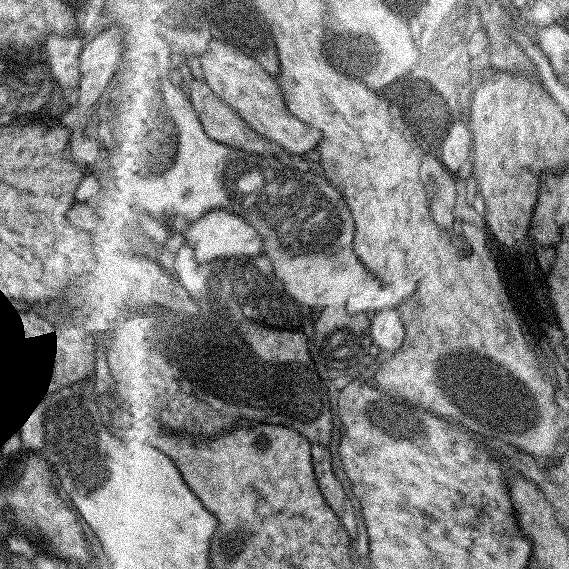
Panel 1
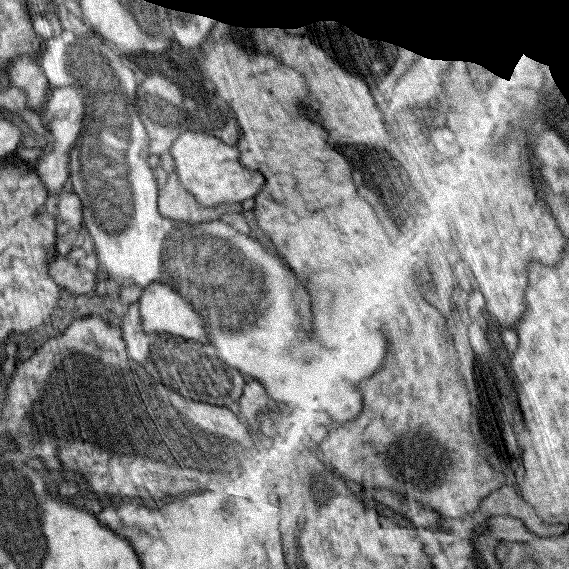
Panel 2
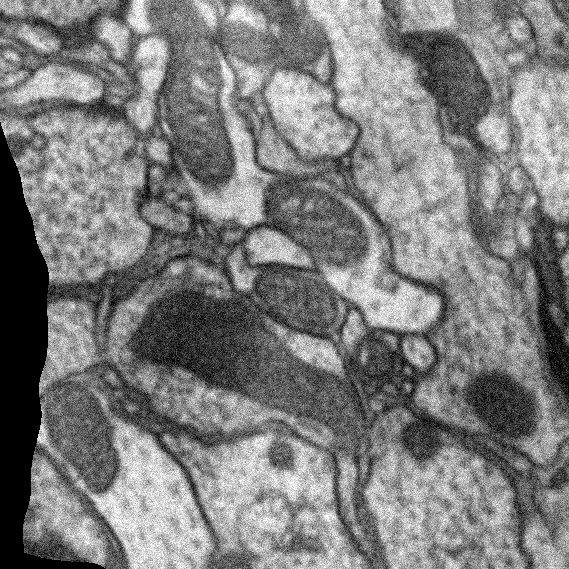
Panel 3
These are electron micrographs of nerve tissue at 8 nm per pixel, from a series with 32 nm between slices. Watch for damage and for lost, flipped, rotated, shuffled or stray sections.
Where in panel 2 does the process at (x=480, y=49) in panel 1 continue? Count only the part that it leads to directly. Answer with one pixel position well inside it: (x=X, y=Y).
(x=445, y=142)

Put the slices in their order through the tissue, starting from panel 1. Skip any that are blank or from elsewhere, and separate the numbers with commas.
1, 3, 2

